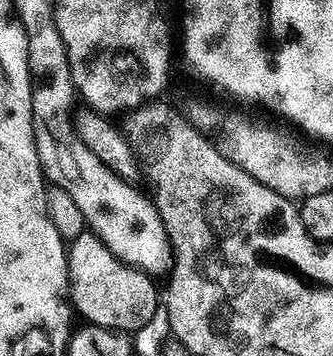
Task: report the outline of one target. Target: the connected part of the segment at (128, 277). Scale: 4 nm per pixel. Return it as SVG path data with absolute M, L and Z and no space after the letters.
M92 232L78 234L70 239L67 251L67 272L71 275L70 289L79 301L77 314L88 323L115 331L136 332L161 305L161 294L155 291L152 275L123 262Z

